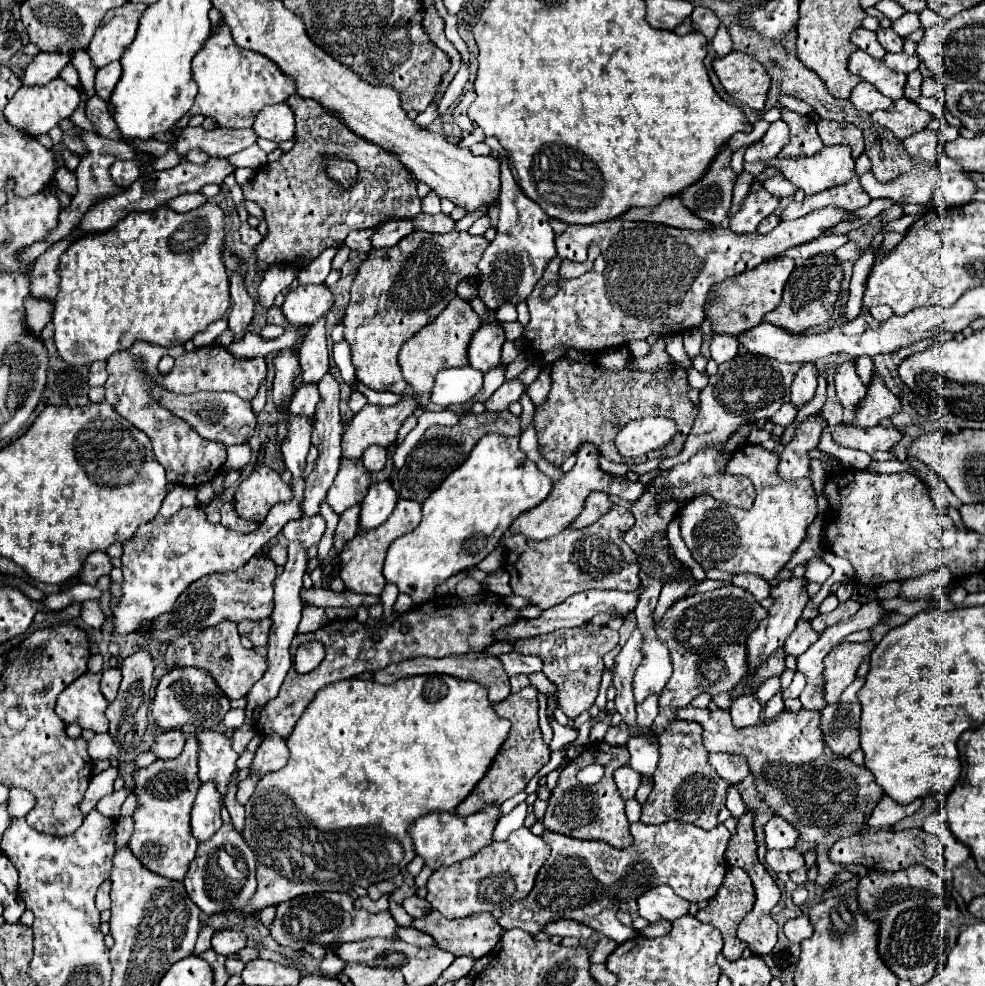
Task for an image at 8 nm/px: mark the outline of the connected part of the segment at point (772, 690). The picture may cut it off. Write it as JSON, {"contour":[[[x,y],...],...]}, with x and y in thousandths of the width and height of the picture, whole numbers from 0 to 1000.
{"contour":[[[783,688],[766,702],[766,706],[771,708],[773,714],[779,714],[791,702],[791,696],[793,696],[793,688]]]}

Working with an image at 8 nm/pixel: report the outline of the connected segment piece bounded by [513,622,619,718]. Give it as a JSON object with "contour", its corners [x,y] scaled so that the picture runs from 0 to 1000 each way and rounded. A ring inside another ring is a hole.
{"contour":[[[594,633],[586,637],[570,637],[565,641],[525,649],[521,653],[523,661],[541,663],[551,669],[551,684],[561,690],[568,698],[568,718],[578,726],[586,728],[590,722],[598,720],[604,714],[608,696],[610,696],[610,682],[612,682],[612,663],[624,657],[628,651],[628,643],[618,635],[604,635]]]}

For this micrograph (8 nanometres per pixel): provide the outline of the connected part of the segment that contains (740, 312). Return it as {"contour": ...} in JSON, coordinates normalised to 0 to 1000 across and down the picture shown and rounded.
{"contour":[[[789,262],[789,264],[779,264],[777,268],[771,268],[769,272],[742,280],[740,284],[734,284],[732,288],[724,288],[722,298],[726,298],[726,306],[716,312],[716,320],[722,327],[722,335],[728,339],[742,339],[750,341],[752,337],[769,331],[779,316],[789,312],[793,306],[795,290],[805,276],[807,264],[803,262]]]}

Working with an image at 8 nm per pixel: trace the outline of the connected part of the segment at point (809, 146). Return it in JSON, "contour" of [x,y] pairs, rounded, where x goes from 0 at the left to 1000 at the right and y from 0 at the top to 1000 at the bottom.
{"contour":[[[793,110],[793,120],[803,130],[803,142],[793,152],[791,160],[803,160],[803,158],[825,158],[836,150],[836,144],[829,136],[827,122],[823,118],[813,118],[809,114]]]}

